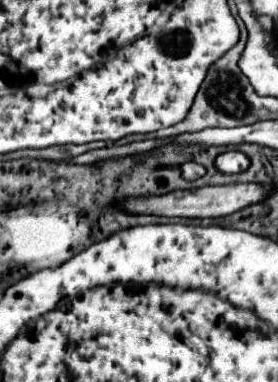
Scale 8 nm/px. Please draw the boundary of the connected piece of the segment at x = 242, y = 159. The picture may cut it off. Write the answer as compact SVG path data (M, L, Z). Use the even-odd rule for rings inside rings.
M227 151L227 153L221 153L215 161L217 169L223 171L223 173L241 173L249 167L249 157L241 151Z

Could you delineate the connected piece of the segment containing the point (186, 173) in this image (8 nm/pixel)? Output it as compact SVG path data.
M193 161L181 165L181 171L183 171L183 179L189 179L189 181L199 179L199 177L205 175L205 167L199 165L199 163L193 163Z

